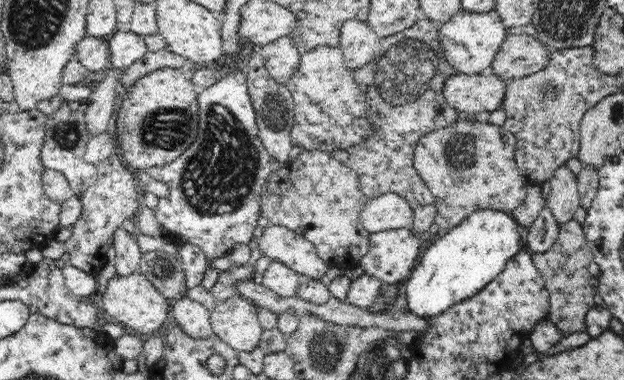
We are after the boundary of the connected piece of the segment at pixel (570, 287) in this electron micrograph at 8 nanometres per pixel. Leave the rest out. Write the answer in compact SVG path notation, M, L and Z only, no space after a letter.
M573 220L560 224L558 238L553 246L546 253L531 254L531 258L544 278L550 297L549 321L557 326L561 338L574 332L586 332L586 314L594 307L593 297L597 294L598 287L589 273L589 264L594 258L582 226Z

